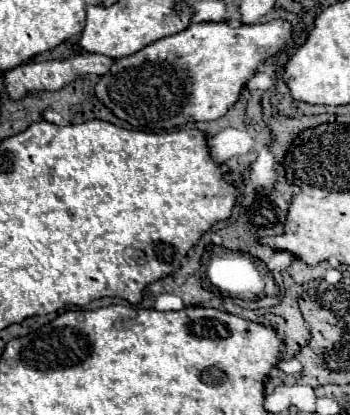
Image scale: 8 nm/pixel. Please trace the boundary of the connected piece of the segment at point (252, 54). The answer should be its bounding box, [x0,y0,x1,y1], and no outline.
[96,18,292,132]

